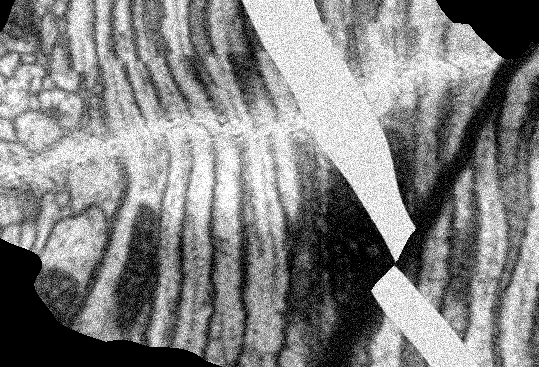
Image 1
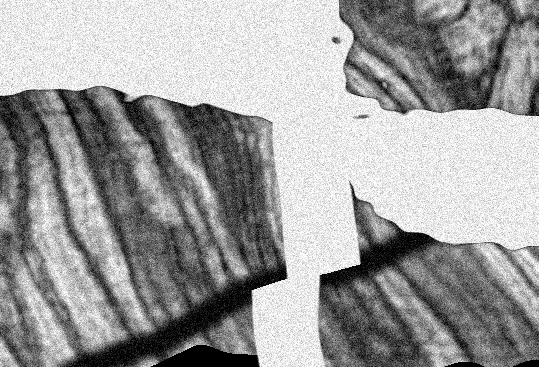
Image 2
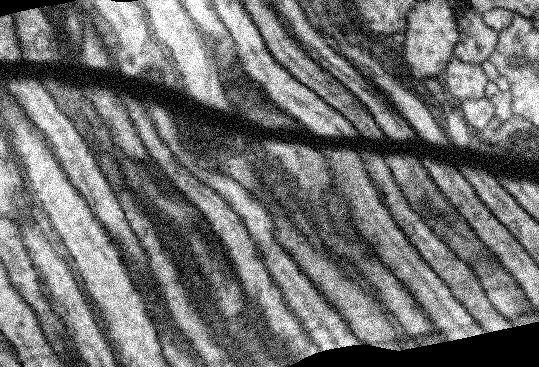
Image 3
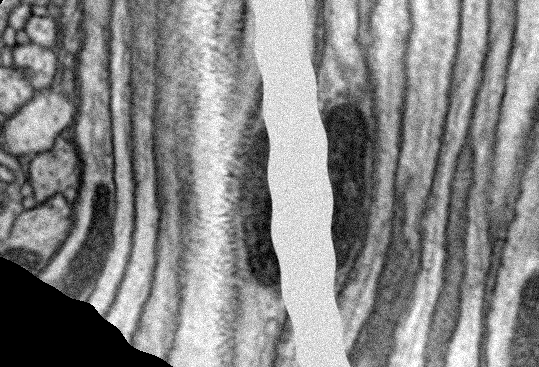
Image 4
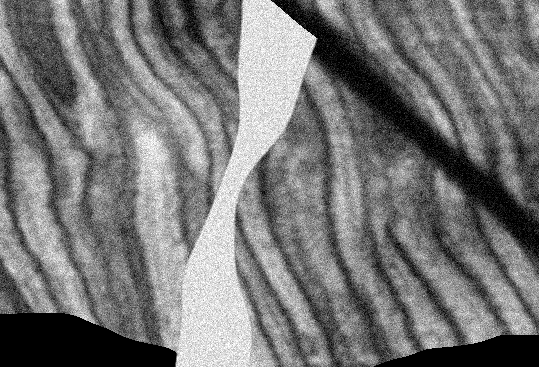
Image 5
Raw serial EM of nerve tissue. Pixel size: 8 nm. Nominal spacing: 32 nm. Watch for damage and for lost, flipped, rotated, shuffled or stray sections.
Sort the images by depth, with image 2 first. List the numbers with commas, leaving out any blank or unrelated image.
2, 3, 5, 4, 1

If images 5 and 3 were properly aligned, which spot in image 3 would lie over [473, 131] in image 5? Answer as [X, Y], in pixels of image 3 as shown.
[339, 95]

